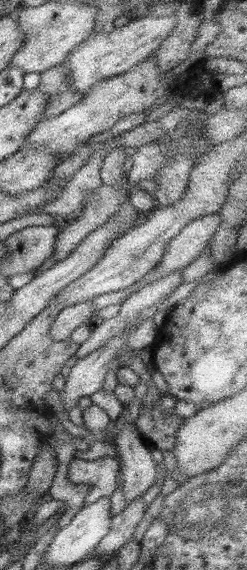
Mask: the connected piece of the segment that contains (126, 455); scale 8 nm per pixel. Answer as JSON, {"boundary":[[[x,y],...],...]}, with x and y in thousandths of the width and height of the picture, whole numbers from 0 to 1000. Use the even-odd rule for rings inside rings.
{"boundary":[[[506,744],[470,768],[494,826],[486,842],[510,886],[571,872],[640,839],[636,812],[607,798],[611,781],[563,756],[530,756]]]}

